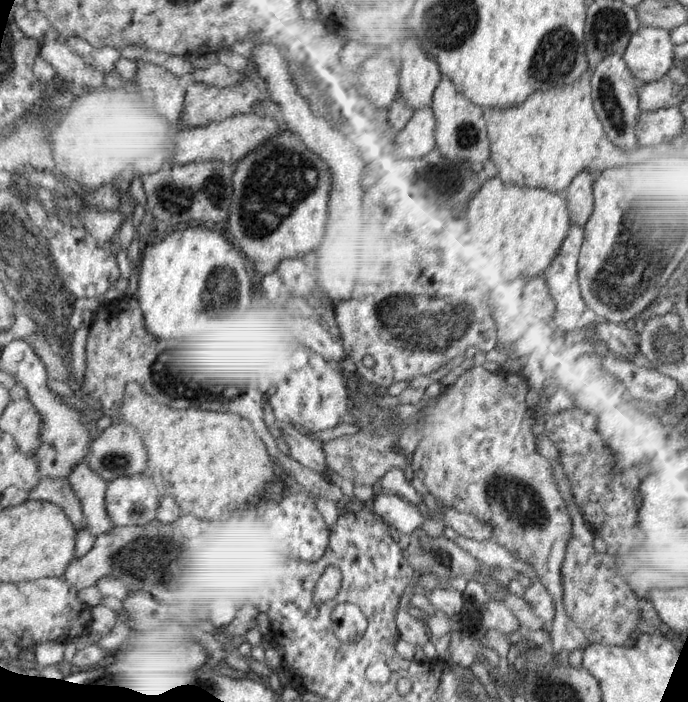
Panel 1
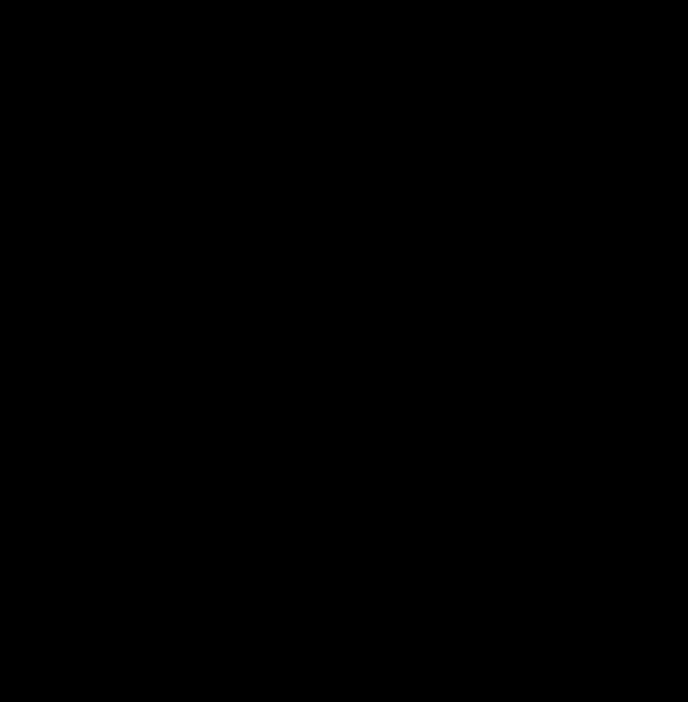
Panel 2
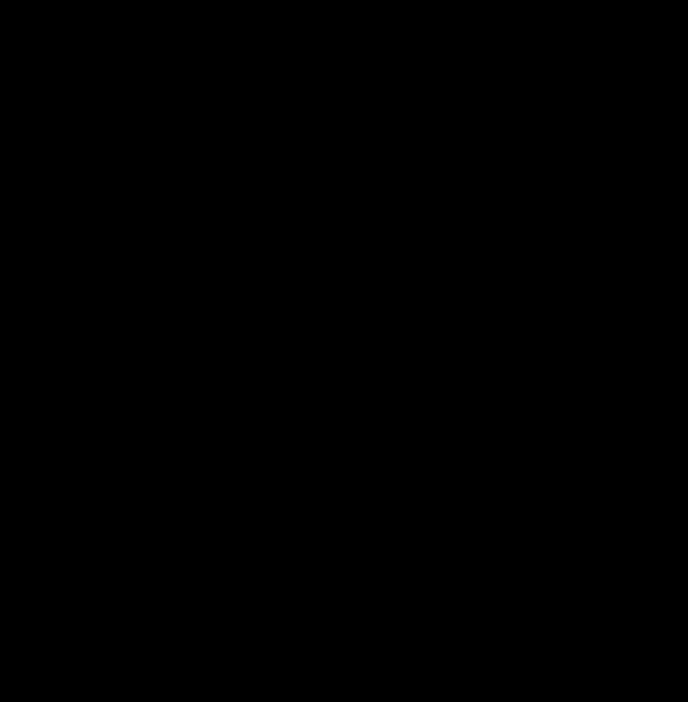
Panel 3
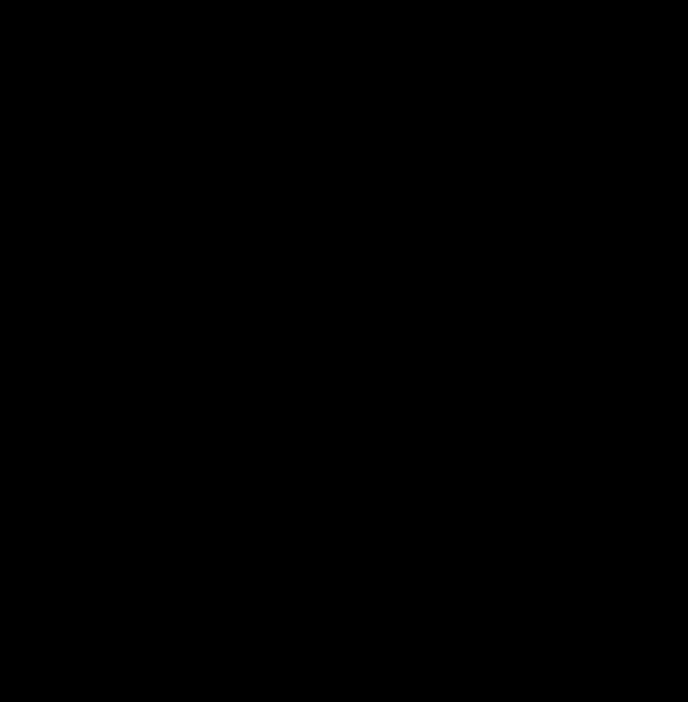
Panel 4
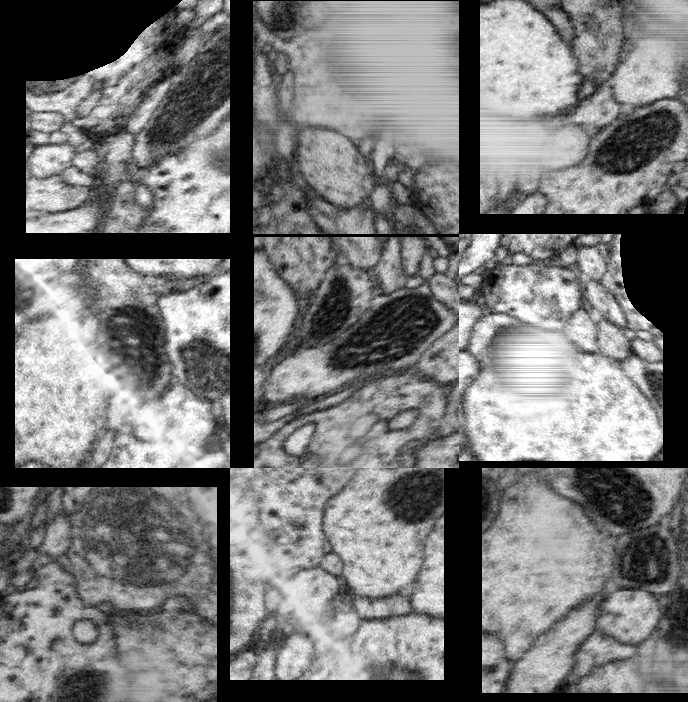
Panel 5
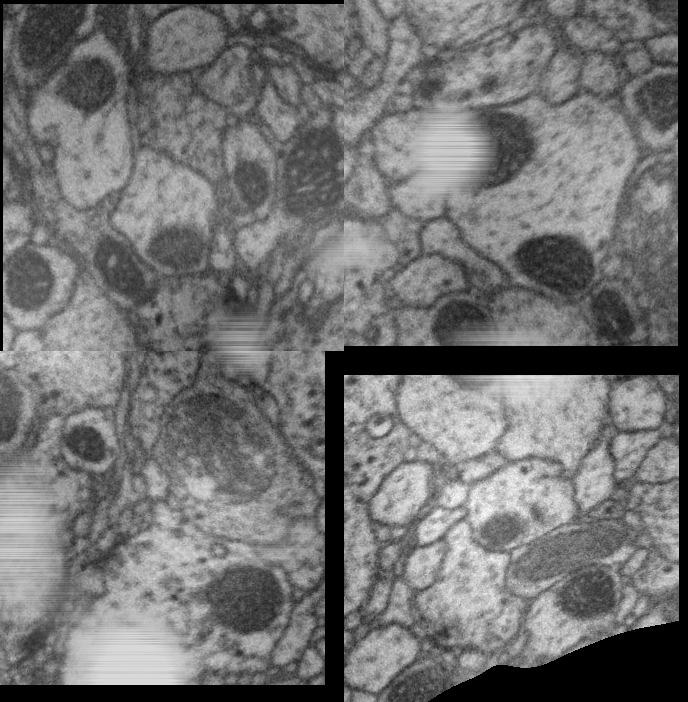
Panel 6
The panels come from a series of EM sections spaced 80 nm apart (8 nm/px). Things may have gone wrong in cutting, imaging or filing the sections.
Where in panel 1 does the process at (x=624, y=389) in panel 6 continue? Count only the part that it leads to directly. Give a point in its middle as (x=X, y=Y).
(x=648, y=54)

